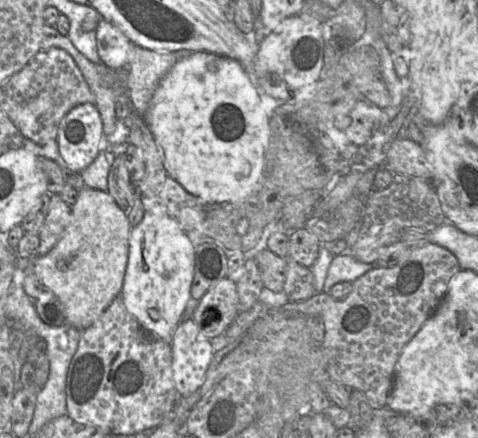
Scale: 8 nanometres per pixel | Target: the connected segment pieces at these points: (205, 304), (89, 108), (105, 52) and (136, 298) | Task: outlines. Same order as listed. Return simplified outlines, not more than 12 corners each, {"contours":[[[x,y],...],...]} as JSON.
{"contours":[[[224,277],[194,307],[209,340],[239,314],[236,283]],[[95,104],[73,107],[58,127],[67,166],[97,157],[103,123]],[[109,21],[96,27],[100,62],[109,69],[128,67],[134,45]],[[163,203],[130,230],[120,297],[169,344],[195,247]]]}

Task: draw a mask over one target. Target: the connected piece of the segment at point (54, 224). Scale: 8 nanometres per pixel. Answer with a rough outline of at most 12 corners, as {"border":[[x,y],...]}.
{"border":[[51,194],[39,232],[38,255],[59,241],[70,220],[71,206]]}

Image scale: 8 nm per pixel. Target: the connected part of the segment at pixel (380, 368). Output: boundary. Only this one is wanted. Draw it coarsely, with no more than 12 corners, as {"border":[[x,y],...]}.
{"border":[[436,243],[409,247],[319,316],[332,379],[387,408],[403,348],[460,270]]}

